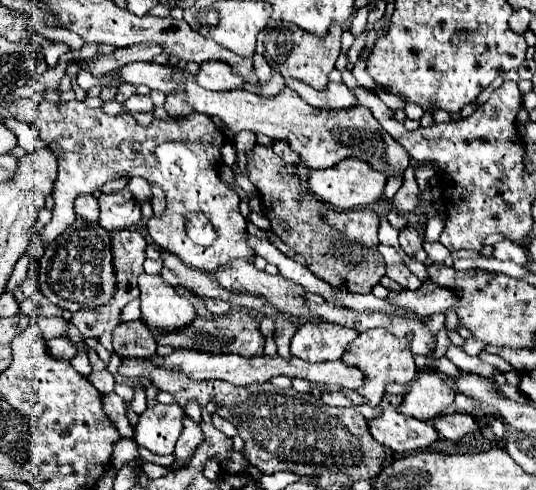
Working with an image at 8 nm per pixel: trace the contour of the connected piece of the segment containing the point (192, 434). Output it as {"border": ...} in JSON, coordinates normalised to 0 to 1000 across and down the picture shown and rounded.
{"border":[[[343,853],[343,878],[340,878],[340,886],[332,894],[332,906],[328,906],[332,943],[343,939],[358,918],[366,918],[377,898],[381,898],[381,886],[377,886],[373,869],[362,865],[354,853]]]}

